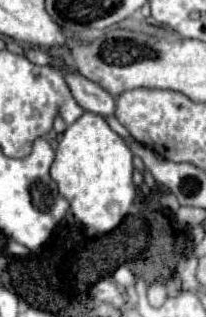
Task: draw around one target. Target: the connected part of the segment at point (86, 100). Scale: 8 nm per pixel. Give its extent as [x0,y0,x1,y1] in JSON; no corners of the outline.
[52,61,116,115]

